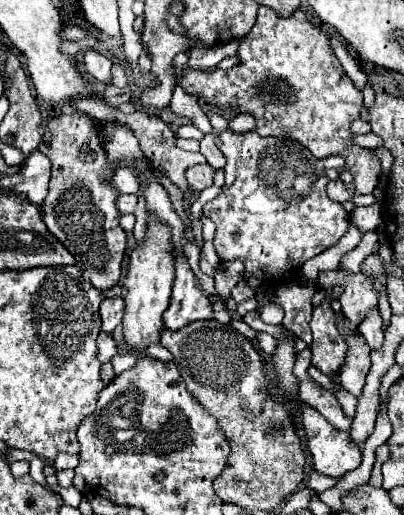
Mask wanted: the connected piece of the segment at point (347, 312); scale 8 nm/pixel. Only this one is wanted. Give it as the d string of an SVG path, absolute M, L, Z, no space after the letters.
M350 273L344 277L344 293L340 297L342 313L350 323L360 323L366 313L378 305L378 293L372 281L362 273Z

